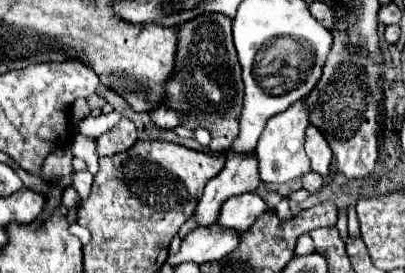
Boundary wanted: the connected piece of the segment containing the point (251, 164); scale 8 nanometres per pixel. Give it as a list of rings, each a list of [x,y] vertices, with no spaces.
[[[230,150],[226,154],[226,166],[224,170],[214,176],[206,188],[204,194],[198,202],[196,216],[200,226],[212,226],[218,210],[222,206],[222,200],[230,196],[238,196],[244,192],[252,192],[258,186],[258,162],[254,152],[234,152]]]

